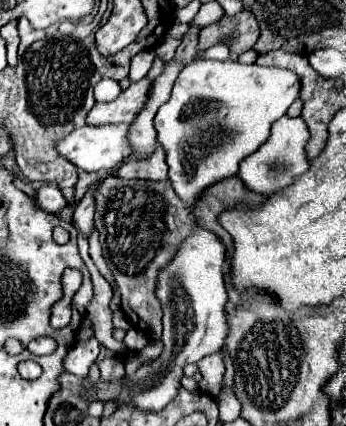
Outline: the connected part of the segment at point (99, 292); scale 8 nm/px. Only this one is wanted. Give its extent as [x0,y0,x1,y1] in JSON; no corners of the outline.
[79,232,123,354]

